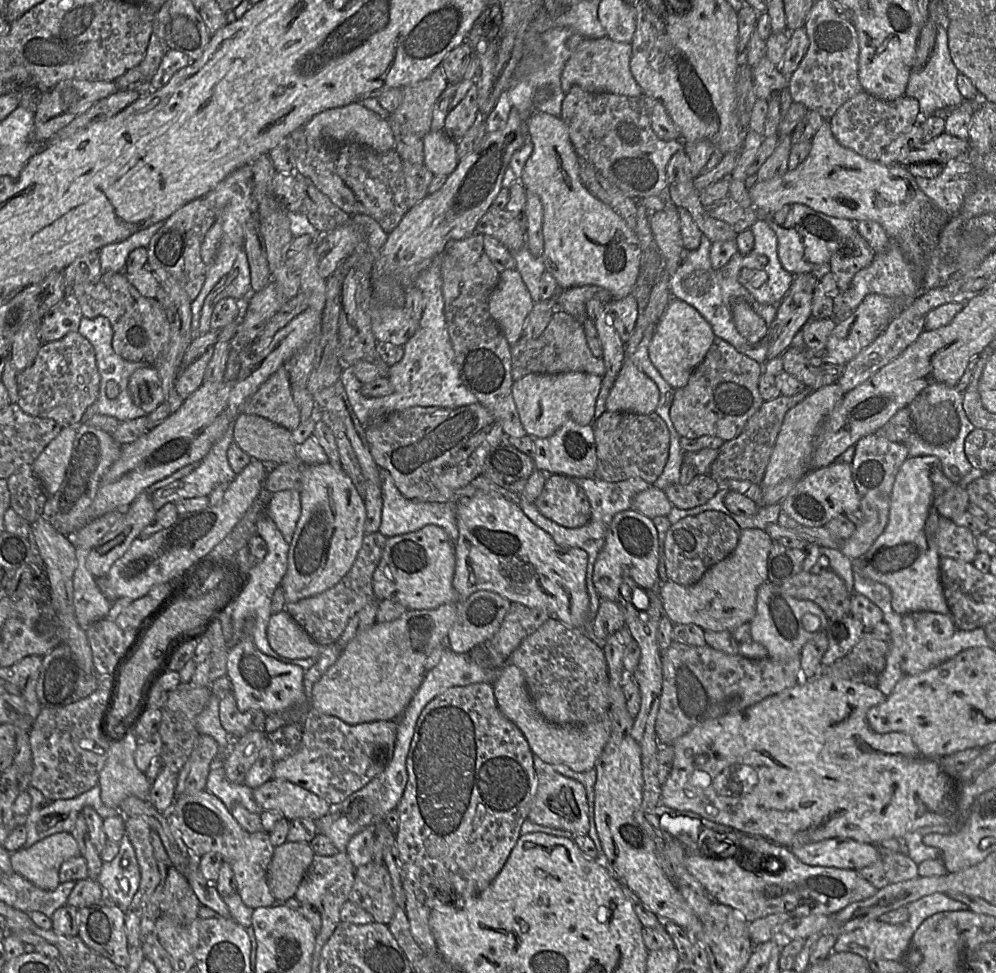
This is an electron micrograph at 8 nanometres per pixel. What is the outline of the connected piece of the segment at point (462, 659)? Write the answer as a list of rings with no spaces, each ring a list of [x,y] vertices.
[[[450,648],[446,649],[439,663],[433,669],[426,672],[421,685],[416,690],[405,710],[396,720],[397,729],[393,759],[405,760],[406,769],[406,757],[413,737],[415,724],[424,707],[432,699],[452,687],[467,686],[476,683],[493,684],[499,678],[502,669],[503,668],[482,666],[472,659],[470,653],[459,654],[453,652]]]

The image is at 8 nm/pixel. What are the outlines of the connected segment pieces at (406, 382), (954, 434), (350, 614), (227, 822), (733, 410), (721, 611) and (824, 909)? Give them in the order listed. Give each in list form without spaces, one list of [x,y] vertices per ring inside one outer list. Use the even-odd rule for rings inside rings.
[[[441,254],[435,256],[431,264],[417,277],[413,284],[423,294],[424,307],[417,331],[403,345],[404,354],[402,359],[390,367],[386,376],[394,391],[385,397],[367,398],[361,393],[362,383],[353,373],[351,366],[344,368],[341,374],[340,382],[354,413],[362,425],[371,422],[376,423],[393,412],[416,406],[454,409],[478,403],[476,396],[462,382],[454,363],[454,350],[444,313],[440,274],[442,258],[443,255]],[[437,374],[443,377],[441,385],[431,383],[431,377]]]
[[[932,383],[924,388],[906,407],[910,416],[910,435],[904,442],[909,457],[934,456],[939,459],[943,474],[957,484],[972,466],[964,452],[964,442],[975,429],[963,410],[963,393],[955,386]]]
[[[379,532],[366,534],[350,571],[332,588],[298,602],[285,603],[287,612],[321,647],[335,644],[349,621],[374,599],[373,574],[380,562],[387,537]]]
[[[205,789],[177,797],[166,814],[172,831],[179,836],[188,852],[200,857],[216,853],[231,865],[236,882],[235,890],[246,906],[255,909],[278,903],[267,884],[267,870],[275,849],[267,832],[245,831],[220,799]]]
[[[715,338],[687,385],[674,390],[669,417],[678,435],[689,439],[715,436],[725,441],[738,436],[764,402],[759,392],[763,364],[740,353],[726,340]]]
[[[742,530],[734,551],[710,567],[702,578],[692,585],[680,585],[670,580],[658,589],[664,615],[674,624],[695,624],[705,631],[731,631],[748,623],[756,612],[757,592],[768,580],[768,557],[773,539],[766,530]]]
[[[721,832],[724,835],[722,835],[722,842],[727,843],[728,848],[738,848],[738,847],[744,847],[746,850],[746,853],[744,854],[744,856],[746,854],[755,854],[758,855],[758,857],[754,857],[751,859],[751,865],[747,865],[747,866],[742,866],[745,862],[746,859],[742,859],[743,857],[741,857],[741,859],[737,858],[720,858],[717,859],[715,857],[709,857],[707,855],[704,855],[702,853],[699,852],[692,852],[689,853],[685,859],[685,865],[687,870],[702,884],[702,886],[706,889],[706,891],[708,892],[709,896],[711,897],[711,899],[713,899],[714,901],[729,906],[731,908],[733,908],[734,910],[738,911],[745,919],[748,923],[753,922],[756,919],[759,918],[763,918],[765,916],[771,915],[771,914],[775,914],[775,913],[789,913],[790,915],[792,915],[792,917],[802,917],[802,916],[809,916],[809,915],[813,915],[813,914],[824,914],[824,915],[834,915],[837,912],[841,911],[842,909],[844,909],[846,906],[848,906],[849,904],[853,903],[853,902],[857,902],[857,901],[861,901],[861,900],[865,900],[867,898],[872,897],[876,892],[877,892],[877,888],[875,886],[873,886],[870,882],[868,882],[866,879],[862,878],[857,870],[853,870],[853,869],[842,869],[842,868],[836,868],[836,867],[824,867],[824,866],[811,866],[811,865],[807,865],[805,863],[803,863],[802,861],[800,861],[792,852],[792,850],[790,850],[790,848],[787,848],[783,845],[779,845],[776,843],[772,843],[764,838],[761,837],[756,837],[756,836],[750,836],[747,834],[744,834],[742,832]]]

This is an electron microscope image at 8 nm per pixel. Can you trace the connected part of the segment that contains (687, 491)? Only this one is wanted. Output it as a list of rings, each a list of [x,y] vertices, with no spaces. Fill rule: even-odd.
[[[698,474],[687,484],[671,484],[664,491],[673,507],[687,510],[705,504],[719,491],[719,483],[708,474]]]

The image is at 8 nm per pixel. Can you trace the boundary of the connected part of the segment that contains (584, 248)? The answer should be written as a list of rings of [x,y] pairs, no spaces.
[[[533,111],[526,120],[526,133],[527,141],[532,145],[533,149],[518,182],[524,186],[525,190],[537,194],[540,197],[543,205],[542,232],[544,245],[540,258],[544,263],[545,272],[550,273],[555,278],[557,284],[562,290],[567,290],[577,286],[596,286],[608,290],[612,294],[613,298],[625,298],[631,295],[638,280],[642,261],[642,248],[639,238],[637,237],[635,230],[630,228],[626,221],[618,213],[616,213],[610,206],[593,196],[582,183],[578,173],[578,156],[571,143],[567,125],[558,117]]]

